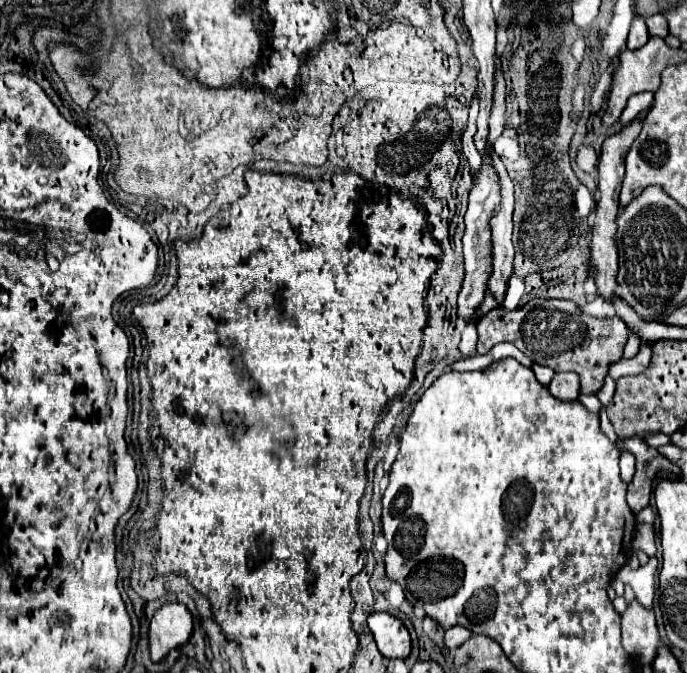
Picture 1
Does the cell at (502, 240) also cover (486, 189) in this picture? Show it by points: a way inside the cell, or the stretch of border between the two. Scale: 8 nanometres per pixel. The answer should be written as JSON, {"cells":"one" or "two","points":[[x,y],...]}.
{"cells":"two","points":[[490,278],[492,276],[491,270],[493,270],[494,254],[491,222],[501,209],[502,204],[501,181],[497,169],[494,167],[491,152]]}

